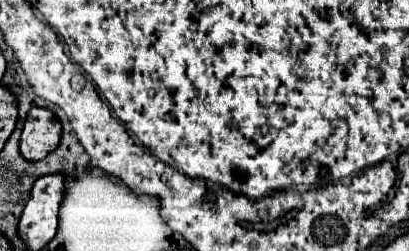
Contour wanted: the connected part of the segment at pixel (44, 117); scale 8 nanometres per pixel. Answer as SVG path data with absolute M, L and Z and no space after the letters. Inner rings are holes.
M30 109L22 137L20 137L20 153L26 161L40 161L50 151L54 151L60 143L62 127L56 115L48 109Z

